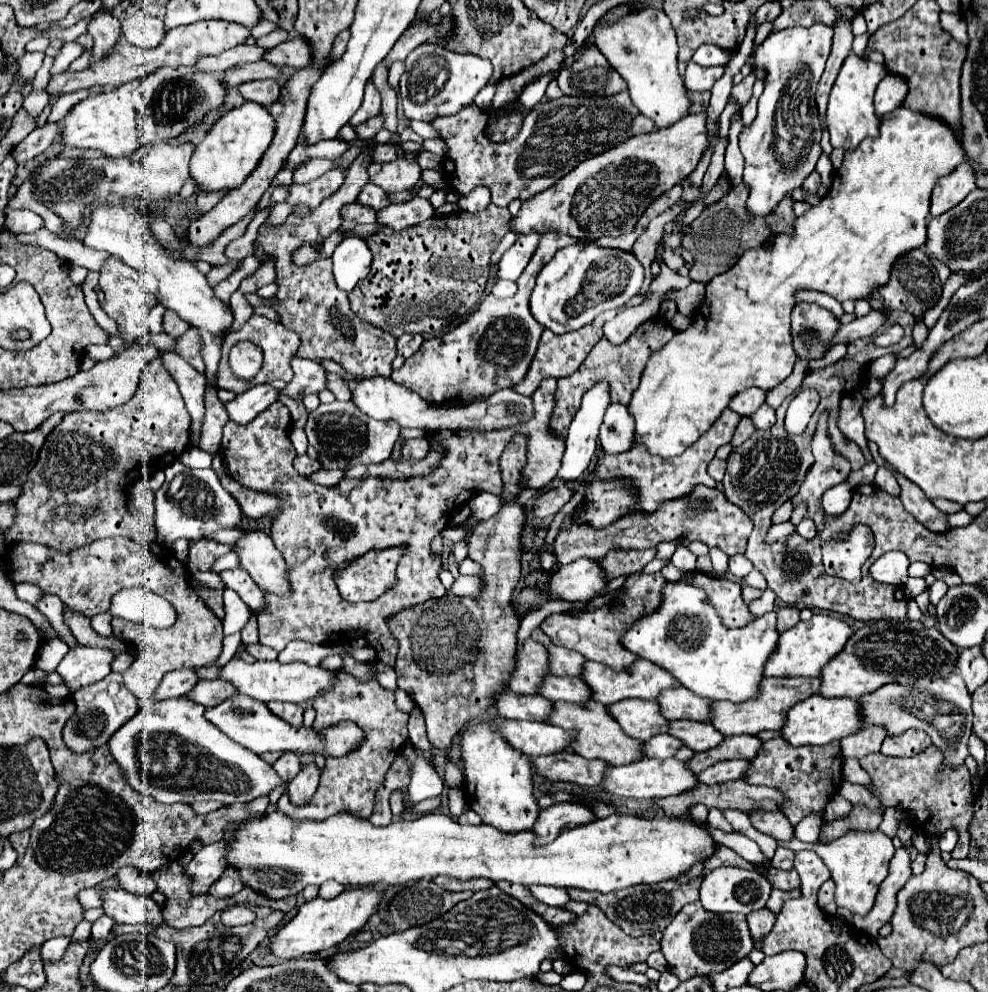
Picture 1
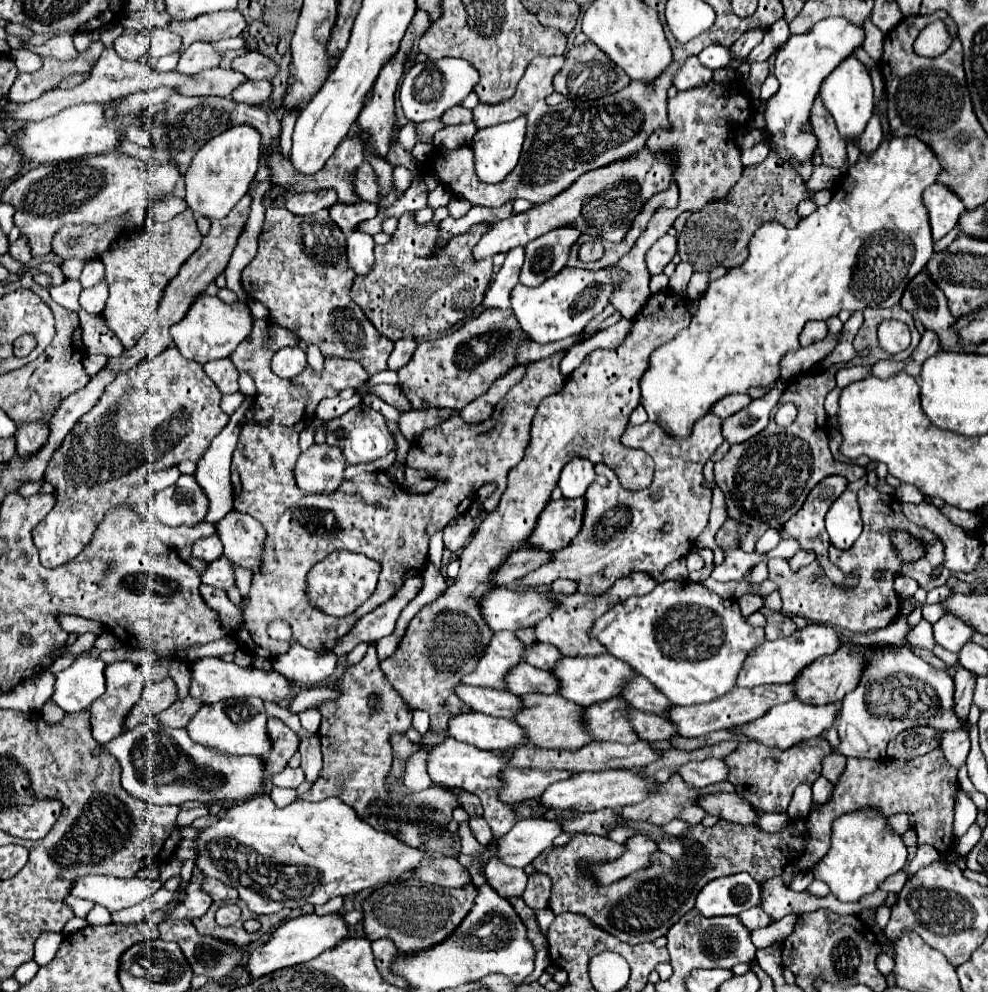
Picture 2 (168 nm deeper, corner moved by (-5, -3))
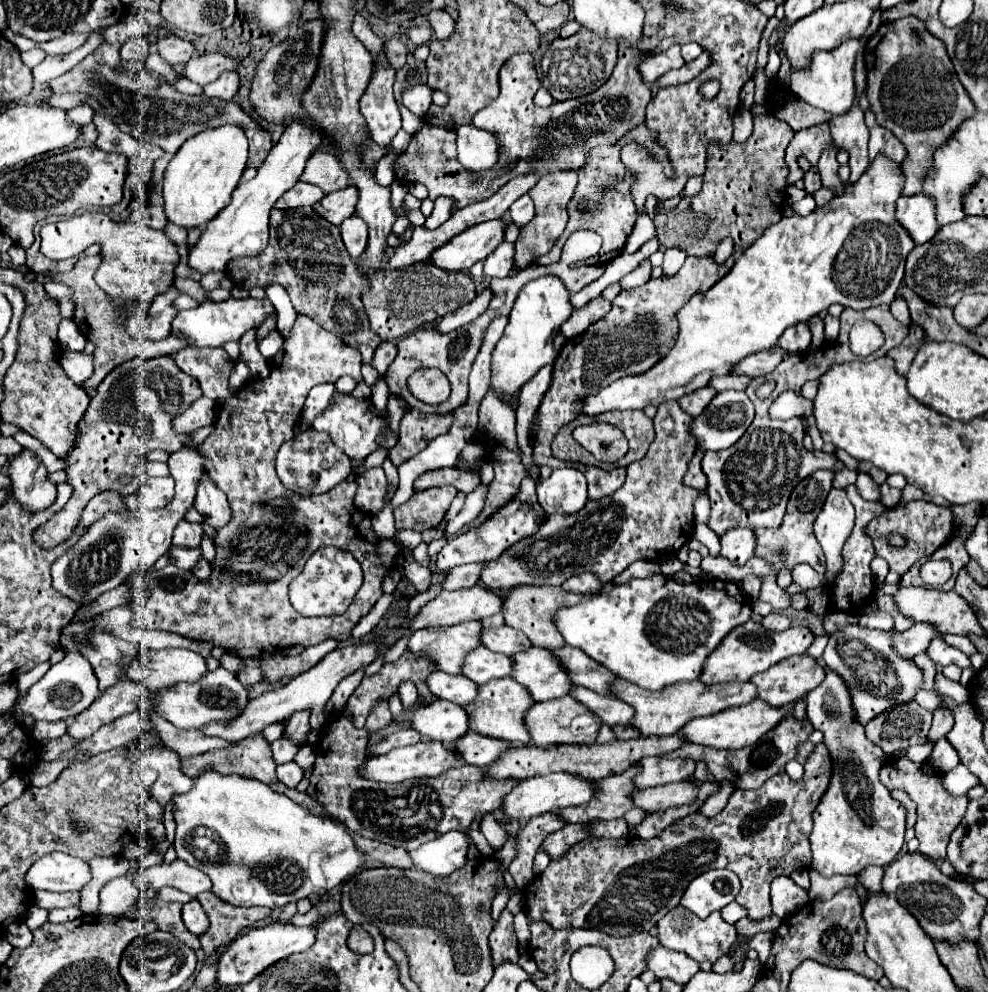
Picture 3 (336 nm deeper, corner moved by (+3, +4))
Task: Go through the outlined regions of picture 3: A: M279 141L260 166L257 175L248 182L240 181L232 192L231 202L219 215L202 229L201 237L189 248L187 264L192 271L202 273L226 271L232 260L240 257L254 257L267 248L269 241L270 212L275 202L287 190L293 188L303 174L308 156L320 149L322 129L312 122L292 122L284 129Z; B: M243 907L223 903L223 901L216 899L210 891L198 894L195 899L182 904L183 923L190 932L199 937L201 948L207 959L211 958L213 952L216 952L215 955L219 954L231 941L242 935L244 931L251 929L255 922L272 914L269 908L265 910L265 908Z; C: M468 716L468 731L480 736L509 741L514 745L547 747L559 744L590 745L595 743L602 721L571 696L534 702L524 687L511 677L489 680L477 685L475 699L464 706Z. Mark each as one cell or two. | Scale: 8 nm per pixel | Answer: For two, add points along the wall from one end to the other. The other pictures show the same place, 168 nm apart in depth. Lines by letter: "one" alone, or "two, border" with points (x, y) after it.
A: one
B: two, border (195, 899), (205, 912), (209, 923), (208, 929), (199, 937)
C: two, border (534, 703), (522, 716), (532, 744)

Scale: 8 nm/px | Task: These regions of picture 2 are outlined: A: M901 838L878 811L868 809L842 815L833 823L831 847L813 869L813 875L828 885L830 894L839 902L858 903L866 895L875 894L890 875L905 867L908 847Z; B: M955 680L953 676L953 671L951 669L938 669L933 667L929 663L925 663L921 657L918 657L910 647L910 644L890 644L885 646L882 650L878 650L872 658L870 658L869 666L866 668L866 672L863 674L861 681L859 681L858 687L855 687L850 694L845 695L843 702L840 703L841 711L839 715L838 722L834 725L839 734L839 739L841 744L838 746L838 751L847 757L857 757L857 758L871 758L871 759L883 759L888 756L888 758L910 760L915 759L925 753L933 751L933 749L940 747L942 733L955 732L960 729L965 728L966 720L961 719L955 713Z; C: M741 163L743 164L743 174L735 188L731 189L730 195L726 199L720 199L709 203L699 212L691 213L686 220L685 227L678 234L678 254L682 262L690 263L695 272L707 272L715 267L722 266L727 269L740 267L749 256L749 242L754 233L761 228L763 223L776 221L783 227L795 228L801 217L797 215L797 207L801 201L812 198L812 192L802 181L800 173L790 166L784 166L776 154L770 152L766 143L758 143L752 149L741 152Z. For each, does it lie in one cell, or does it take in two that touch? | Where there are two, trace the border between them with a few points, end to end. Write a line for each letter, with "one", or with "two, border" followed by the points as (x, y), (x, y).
A: one
B: two, border (941, 734), (931, 726), (920, 725), (908, 728), (900, 732), (886, 745), (886, 755)
C: two, border (770, 152), (760, 162), (743, 167)

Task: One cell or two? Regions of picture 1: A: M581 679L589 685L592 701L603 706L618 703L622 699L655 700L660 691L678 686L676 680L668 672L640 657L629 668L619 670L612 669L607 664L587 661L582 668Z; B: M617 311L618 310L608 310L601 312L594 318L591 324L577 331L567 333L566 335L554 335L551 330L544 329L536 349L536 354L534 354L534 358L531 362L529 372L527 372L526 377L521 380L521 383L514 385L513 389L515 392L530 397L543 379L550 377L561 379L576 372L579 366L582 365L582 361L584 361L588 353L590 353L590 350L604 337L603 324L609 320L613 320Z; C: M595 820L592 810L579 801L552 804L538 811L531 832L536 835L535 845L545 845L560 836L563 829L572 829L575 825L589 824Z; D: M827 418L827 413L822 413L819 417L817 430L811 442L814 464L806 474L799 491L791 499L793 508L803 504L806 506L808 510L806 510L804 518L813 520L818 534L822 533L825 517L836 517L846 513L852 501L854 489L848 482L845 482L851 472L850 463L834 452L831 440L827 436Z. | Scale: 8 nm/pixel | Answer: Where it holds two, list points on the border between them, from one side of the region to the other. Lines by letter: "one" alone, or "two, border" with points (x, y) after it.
A: one
B: one
C: one
D: two, border (844, 481), (830, 487), (821, 496), (820, 509), (824, 517)

